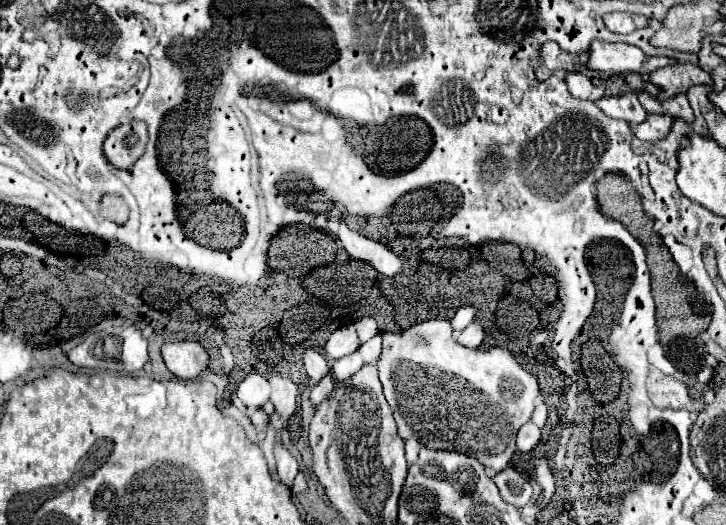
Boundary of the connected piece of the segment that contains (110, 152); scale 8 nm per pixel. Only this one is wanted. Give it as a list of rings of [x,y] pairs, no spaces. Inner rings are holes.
[[[135,120],[131,124],[123,124],[111,130],[103,144],[103,150],[107,160],[115,168],[129,168],[145,152],[147,140],[149,140],[147,124],[141,120]]]

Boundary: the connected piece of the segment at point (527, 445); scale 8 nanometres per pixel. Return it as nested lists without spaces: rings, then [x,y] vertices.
[[[527,422],[519,428],[519,434],[517,434],[517,448],[521,452],[531,452],[533,446],[539,442],[541,438],[541,430],[539,426],[535,426],[533,422]]]

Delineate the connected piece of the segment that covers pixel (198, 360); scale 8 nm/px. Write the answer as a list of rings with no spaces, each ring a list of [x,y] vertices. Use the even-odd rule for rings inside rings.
[[[167,342],[161,348],[165,366],[183,380],[195,380],[209,366],[209,356],[199,342]]]

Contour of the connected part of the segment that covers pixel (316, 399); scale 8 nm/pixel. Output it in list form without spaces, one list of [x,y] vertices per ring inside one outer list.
[[[327,374],[327,376],[313,388],[313,392],[311,392],[311,402],[313,402],[313,404],[321,404],[321,402],[331,394],[333,388],[335,388],[335,380],[333,380],[331,374]]]

